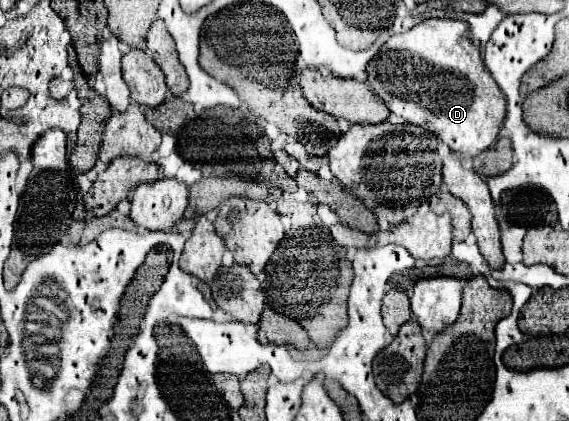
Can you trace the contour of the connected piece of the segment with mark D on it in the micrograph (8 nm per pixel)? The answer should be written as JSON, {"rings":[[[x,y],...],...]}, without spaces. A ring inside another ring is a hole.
{"rings":[[[428,18],[428,20],[420,22],[418,26],[414,26],[412,30],[404,32],[404,34],[396,34],[396,36],[392,36],[392,38],[380,48],[380,52],[376,54],[376,58],[368,64],[368,82],[370,82],[372,90],[374,90],[374,92],[386,102],[386,106],[390,108],[392,114],[404,118],[404,120],[410,122],[410,124],[422,126],[424,130],[432,132],[432,134],[438,136],[438,138],[440,138],[440,140],[442,140],[452,152],[460,152],[462,156],[466,156],[466,158],[472,160],[472,158],[476,158],[480,152],[492,148],[492,146],[496,144],[496,140],[498,140],[500,124],[504,122],[504,116],[506,116],[506,98],[504,98],[502,90],[498,88],[498,84],[494,82],[494,78],[490,76],[490,72],[486,70],[484,60],[480,58],[480,48],[476,48],[476,46],[472,44],[472,40],[470,40],[470,36],[468,36],[468,24],[466,24],[466,22],[460,22],[460,20],[448,20],[448,18]],[[412,98],[416,98],[416,100],[418,100],[418,98],[426,98],[428,104],[426,104],[426,102],[418,102],[418,104],[414,102],[414,104],[410,104]]]}

